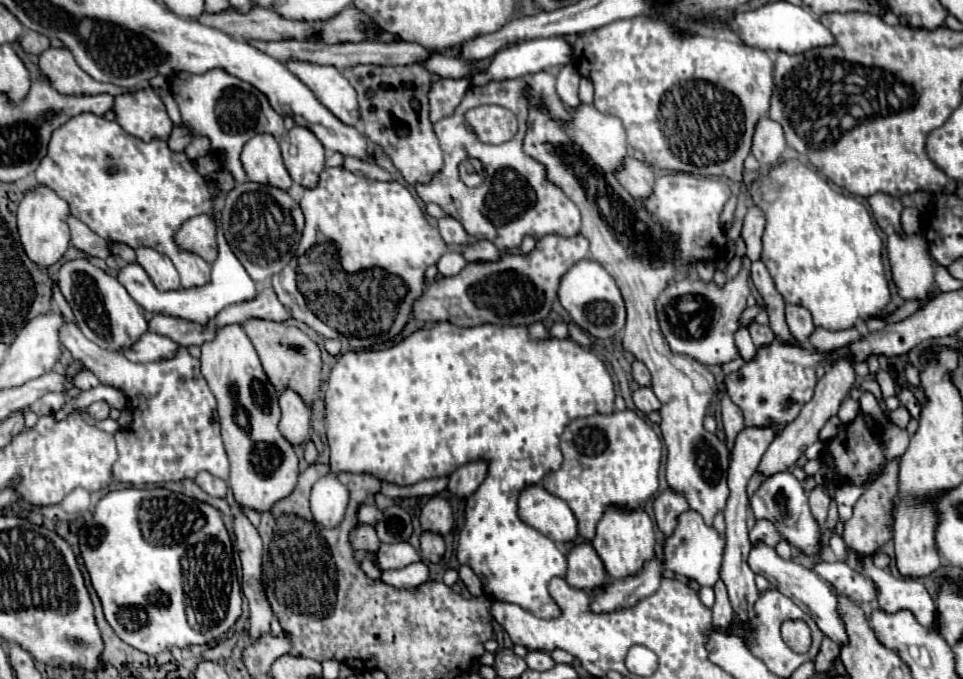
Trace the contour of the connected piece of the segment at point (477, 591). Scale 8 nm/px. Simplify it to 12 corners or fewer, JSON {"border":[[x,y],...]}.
{"border":[[468,565],[458,572],[472,596],[483,594],[481,580]]}

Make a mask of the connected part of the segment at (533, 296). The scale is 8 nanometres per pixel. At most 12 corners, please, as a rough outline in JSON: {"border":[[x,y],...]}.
{"border":[[546,234],[530,254],[436,280],[414,318],[546,322],[560,278],[590,244]]}

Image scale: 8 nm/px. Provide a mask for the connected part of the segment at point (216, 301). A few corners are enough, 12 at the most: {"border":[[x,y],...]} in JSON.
{"border":[[222,240],[210,282],[158,290],[138,264],[120,284],[146,310],[208,324],[256,296],[254,280]]}

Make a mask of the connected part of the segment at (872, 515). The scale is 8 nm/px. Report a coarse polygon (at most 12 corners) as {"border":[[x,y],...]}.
{"border":[[898,458],[844,522],[848,550],[874,554],[892,538]]}

